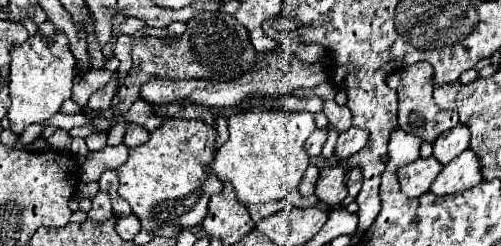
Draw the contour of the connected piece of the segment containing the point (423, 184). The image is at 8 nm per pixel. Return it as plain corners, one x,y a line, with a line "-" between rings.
434,156
418,158
416,162
406,164
398,176
402,192
410,198
418,198
418,196
426,194
430,190
432,182
436,180
436,176
440,174
440,170
442,170
442,164

